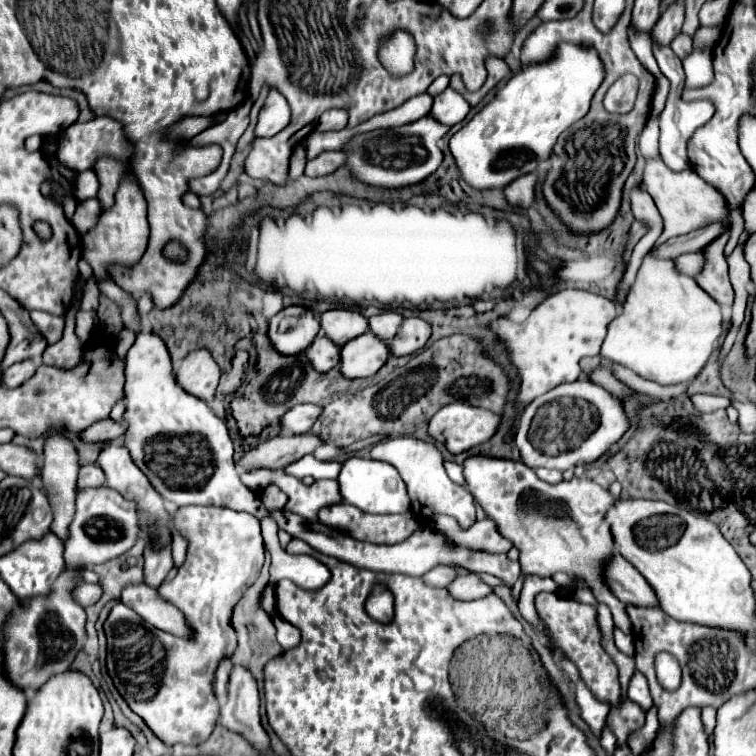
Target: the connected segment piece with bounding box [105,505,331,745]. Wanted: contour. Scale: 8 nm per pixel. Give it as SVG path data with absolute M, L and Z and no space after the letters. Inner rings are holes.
M189 505L179 507L175 511L173 523L175 529L189 543L187 559L181 565L177 577L171 583L163 583L159 587L159 595L161 599L173 603L183 611L185 621L193 629L193 637L175 637L171 633L155 629L147 625L137 613L133 613L133 609L129 609L123 603L117 603L105 621L107 667L119 693L121 695L125 693L123 697L127 705L139 717L143 717L149 729L165 745L175 743L199 745L209 739L219 719L219 703L213 693L215 671L219 663L223 659L233 657L237 649L231 613L237 601L245 595L245 591L257 581L265 561L265 547L271 553L269 569L271 585L276 585L281 579L289 579L305 591L315 591L329 581L331 571L327 569L327 565L323 565L311 555L289 555L285 549L281 549L278 539L279 527L270 516L260 521L259 529L259 519L251 513L233 511L228 507ZM197 629L201 629L201 633L197 633ZM145 631L153 637L153 641L161 645L161 649L165 645L165 673L161 677L157 693L151 699L143 699L143 693L137 693L137 689L133 689L133 681L127 681L129 685L127 693L125 677L117 673L117 665L133 665L133 657L129 657L129 633L133 637Z

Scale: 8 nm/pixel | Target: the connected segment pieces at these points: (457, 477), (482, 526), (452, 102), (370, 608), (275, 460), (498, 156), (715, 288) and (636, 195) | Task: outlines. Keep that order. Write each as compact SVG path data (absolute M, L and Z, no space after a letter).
M445 461L445 469L447 469L447 475L449 475L455 483L465 485L465 477L463 477L463 467L461 467L461 465L457 465L457 463L453 463L453 461Z
M433 517L431 525L445 531L457 545L467 549L485 549L485 553L507 553L513 543L497 531L497 525L491 519L477 521L471 529L461 529L453 517Z
M447 87L441 95L435 97L431 115L437 117L437 121L441 121L443 125L451 127L451 125L463 121L469 111L471 111L469 101L461 93L457 93L455 89Z
M375 585L367 597L365 609L375 621L391 621L393 619L393 595L391 595L391 591L387 591L387 587L383 587L383 585Z
M277 435L271 437L255 447L251 447L237 465L243 467L243 471L255 471L255 469L285 469L289 463L301 459L303 455L309 455L319 447L321 441L313 435Z
M561 43L547 63L529 65L525 71L521 69L451 137L449 149L461 179L473 189L497 189L535 171L549 157L557 137L585 117L601 81L603 65L597 51L571 43Z
M729 229L725 233L721 233L717 239L713 239L707 247L701 249L703 257L705 257L705 265L701 269L701 273L697 277L693 277L697 281L697 285L709 295L713 297L719 305L733 305L733 289L727 277L727 261L723 257L723 249L729 241Z
M633 189L631 191L631 209L637 221L643 221L647 225L647 233L639 239L637 245L655 245L657 237L661 235L661 215L653 203L653 199L649 197L649 193L645 193L645 189Z

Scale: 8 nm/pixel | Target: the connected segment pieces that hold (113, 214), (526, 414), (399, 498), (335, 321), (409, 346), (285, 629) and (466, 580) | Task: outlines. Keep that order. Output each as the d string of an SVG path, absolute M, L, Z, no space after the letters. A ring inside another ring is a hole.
M125 173L119 189L115 193L115 203L105 209L93 229L89 229L83 235L83 257L93 267L93 273L97 279L109 279L109 267L121 265L131 267L133 263L139 263L145 255L149 239L149 223L147 223L147 201L143 197L143 189L133 173Z
M588 380L561 383L537 397L523 411L517 431L517 449L523 463L531 469L547 467L567 471L603 457L629 431L629 427L631 423L619 397ZM583 411L593 411L593 415L581 415Z
M351 457L343 463L343 469L337 477L341 495L345 503L359 507L365 513L405 513L409 509L409 497L405 491L405 483L401 481L397 469L385 461L365 459L365 457Z
M333 309L319 315L321 333L329 337L335 345L345 345L349 339L359 337L367 329L367 319L357 311Z
M409 317L399 327L397 335L387 343L391 357L403 357L419 351L431 335L431 327L427 321L419 317Z
M277 615L273 619L273 625L277 629L277 641L279 641L279 645L283 647L284 651L299 645L301 633L299 633L299 629L295 625L291 625L289 621L285 621L283 617L277 617Z
M465 575L465 577L455 577L447 585L447 591L455 599L477 599L477 597L485 597L487 593L491 593L491 587L483 583L477 575Z

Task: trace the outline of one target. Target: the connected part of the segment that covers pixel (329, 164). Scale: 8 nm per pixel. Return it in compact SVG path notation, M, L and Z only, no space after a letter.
M327 151L317 155L315 159L309 159L305 165L305 175L309 177L321 177L321 175L329 175L333 173L339 165L343 165L345 155L339 151Z

